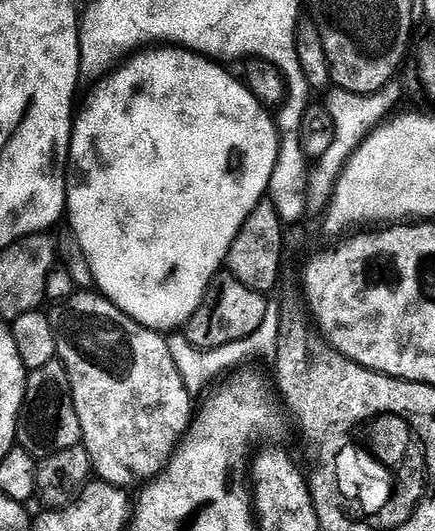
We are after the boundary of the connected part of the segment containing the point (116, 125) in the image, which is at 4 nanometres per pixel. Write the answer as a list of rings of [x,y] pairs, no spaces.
[[[150,48],[145,52],[138,52],[133,55],[129,60],[123,61],[113,72],[106,75],[101,79],[100,84],[90,94],[90,99],[86,102],[86,107],[77,111],[74,119],[74,131],[70,137],[70,160],[68,163],[68,173],[66,175],[66,213],[65,217],[70,218],[70,230],[78,247],[84,252],[84,256],[90,265],[90,271],[94,277],[94,286],[100,293],[109,300],[112,304],[116,304],[116,308],[120,308],[120,312],[124,312],[130,318],[136,319],[141,326],[149,330],[157,330],[159,332],[178,332],[185,327],[189,322],[190,317],[196,312],[196,308],[200,308],[204,300],[208,288],[212,284],[214,277],[220,273],[223,267],[226,266],[226,257],[230,255],[232,244],[236,240],[236,236],[240,232],[240,228],[244,224],[244,220],[248,220],[248,216],[256,207],[259,202],[267,197],[270,189],[270,181],[272,180],[272,172],[276,168],[276,156],[278,155],[278,147],[280,145],[280,130],[276,125],[275,119],[272,117],[271,111],[262,103],[256,100],[253,92],[246,87],[245,81],[241,77],[233,78],[226,70],[225,65],[219,64],[217,61],[204,58],[201,54],[193,54],[191,50],[183,50],[181,48]]]

